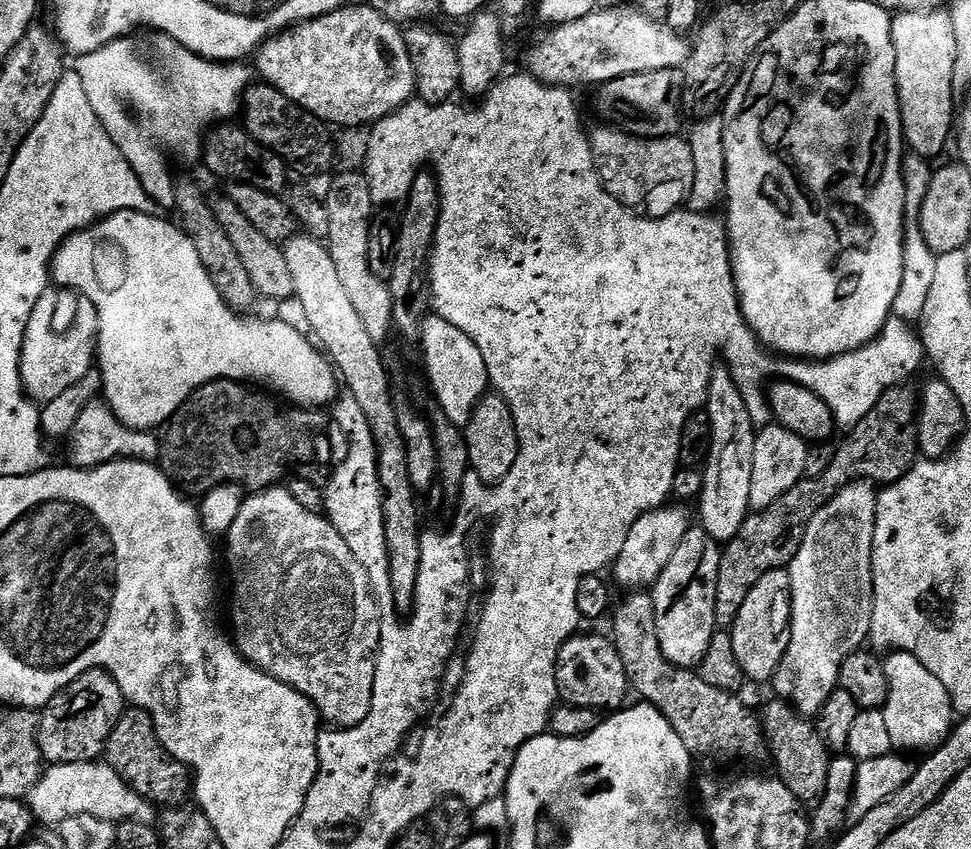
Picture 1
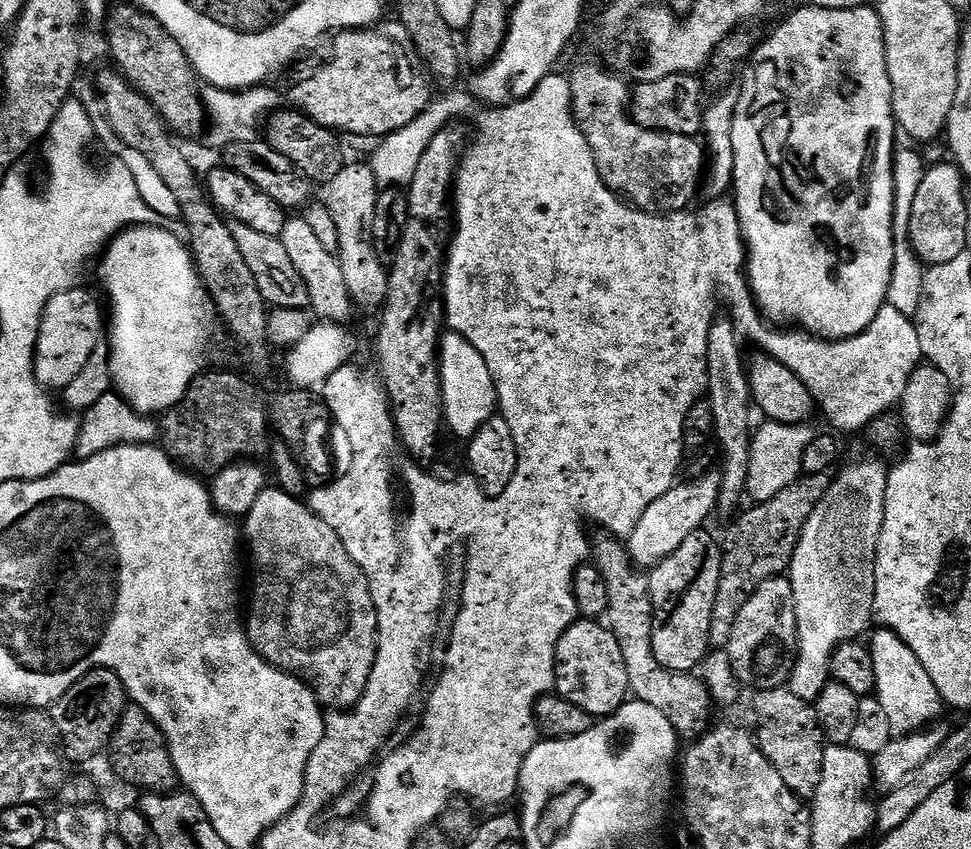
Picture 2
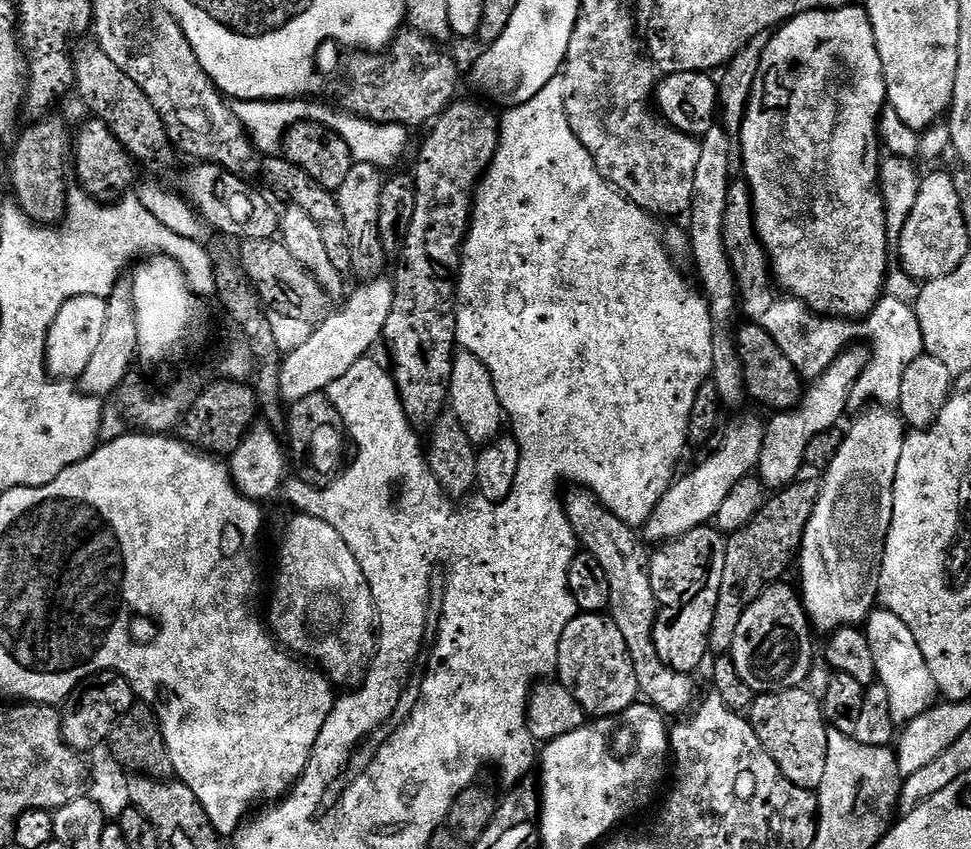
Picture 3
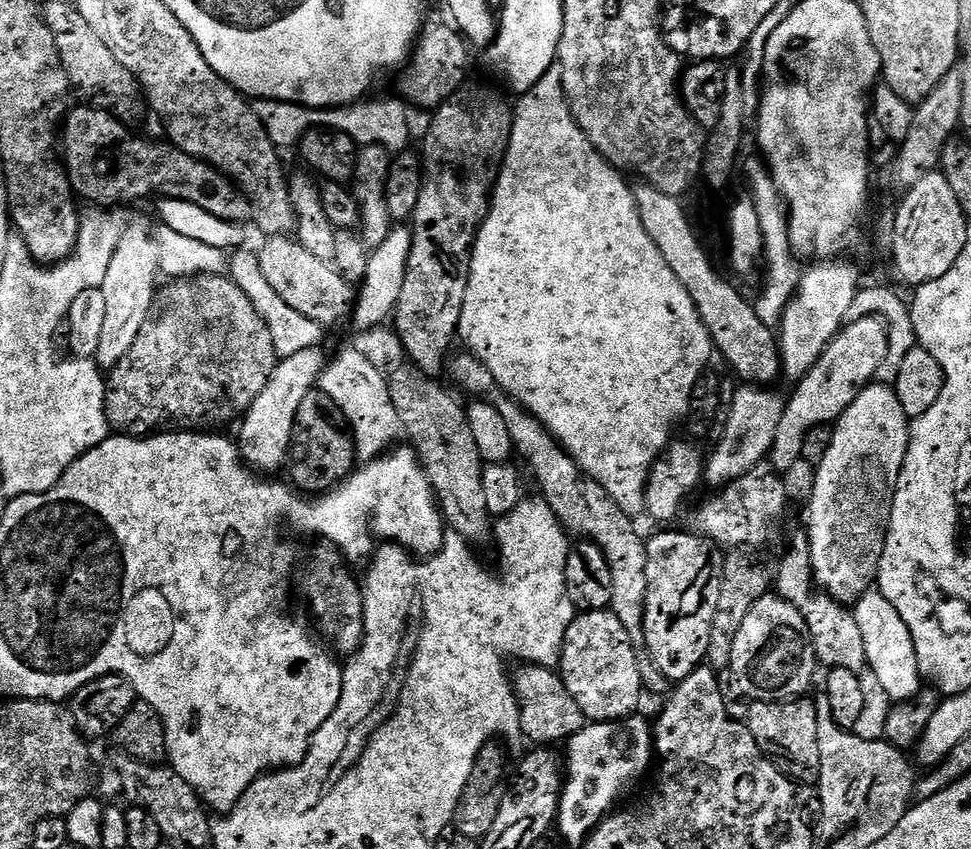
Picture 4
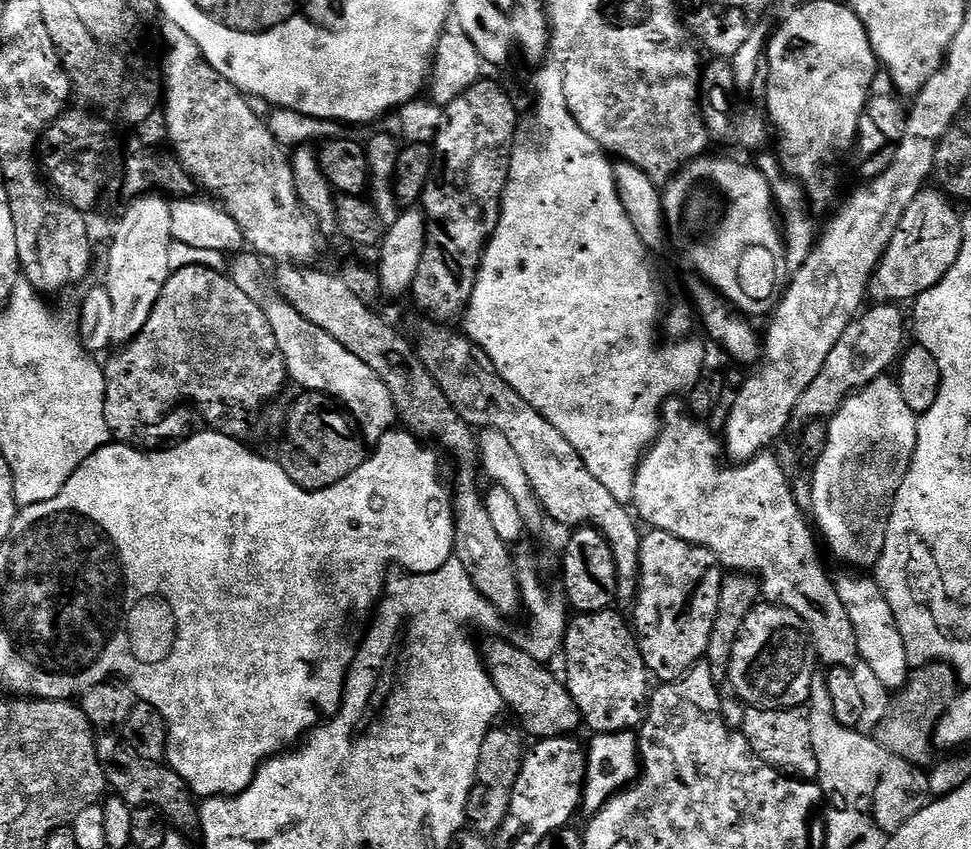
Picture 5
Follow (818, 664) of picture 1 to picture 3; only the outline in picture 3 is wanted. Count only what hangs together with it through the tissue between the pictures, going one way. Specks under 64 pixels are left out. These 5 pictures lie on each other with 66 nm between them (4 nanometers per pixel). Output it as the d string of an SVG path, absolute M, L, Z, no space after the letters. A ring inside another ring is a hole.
M876 411L880 412L860 414L865 416L858 417L852 429L843 433L838 454L834 454L830 466L823 469L820 496L800 543L798 595L809 625L817 633L831 634L842 628L863 625L878 604L884 543L894 510L894 474L898 470L898 458L902 458L906 425L895 411Z

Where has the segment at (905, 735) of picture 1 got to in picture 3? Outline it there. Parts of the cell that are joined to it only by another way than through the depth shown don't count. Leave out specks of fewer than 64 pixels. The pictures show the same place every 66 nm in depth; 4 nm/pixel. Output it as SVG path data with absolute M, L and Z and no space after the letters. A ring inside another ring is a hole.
M887 610L873 611L866 621L866 635L874 662L876 680L886 690L892 723L896 726L906 725L933 707L938 696L936 684L932 681L932 675L922 658L922 652L918 650L912 631Z

